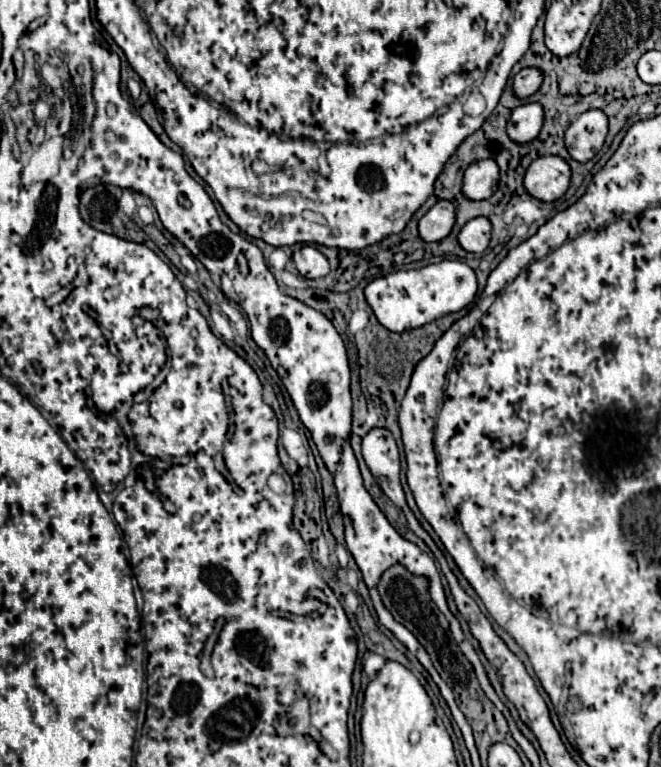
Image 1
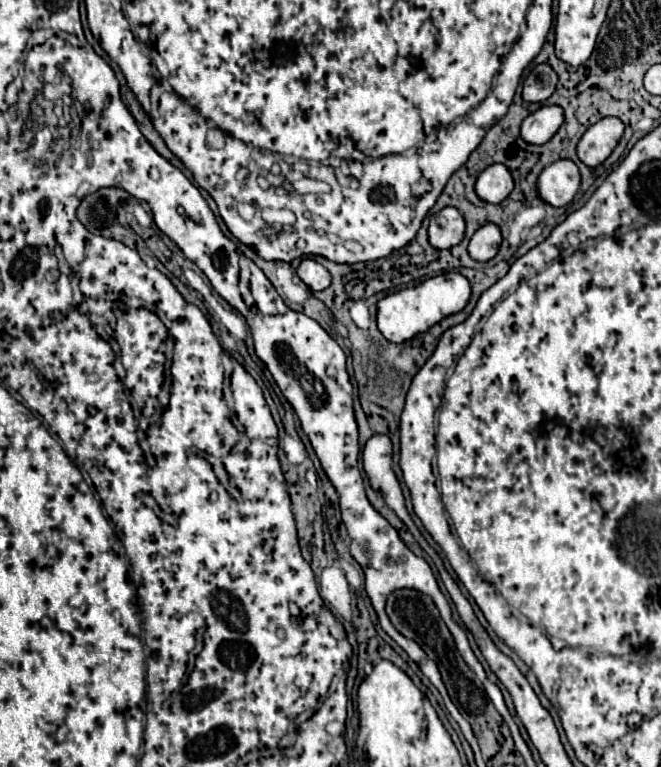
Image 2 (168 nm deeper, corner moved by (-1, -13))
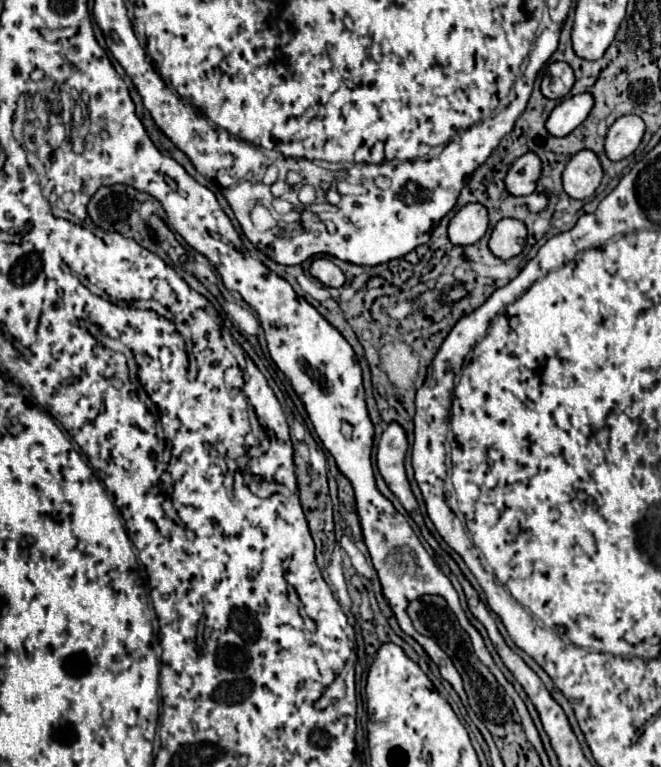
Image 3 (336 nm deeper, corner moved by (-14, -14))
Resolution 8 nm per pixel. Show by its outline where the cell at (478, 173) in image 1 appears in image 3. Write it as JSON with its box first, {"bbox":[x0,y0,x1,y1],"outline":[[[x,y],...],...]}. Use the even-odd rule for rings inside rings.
{"bbox":[505,152,541,196],"outline":[[[529,152],[523,154],[521,158],[517,158],[507,176],[505,176],[505,188],[511,196],[525,196],[531,194],[535,190],[535,182],[539,178],[539,168],[541,168],[541,160]]]}

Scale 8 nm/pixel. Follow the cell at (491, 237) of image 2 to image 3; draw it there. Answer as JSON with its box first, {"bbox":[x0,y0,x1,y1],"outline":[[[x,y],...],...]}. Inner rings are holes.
{"bbox":[489,218,527,260],"outline":[[[503,218],[493,228],[493,234],[489,238],[489,250],[493,252],[493,256],[507,260],[517,256],[523,250],[525,240],[527,240],[525,224],[521,220]]]}

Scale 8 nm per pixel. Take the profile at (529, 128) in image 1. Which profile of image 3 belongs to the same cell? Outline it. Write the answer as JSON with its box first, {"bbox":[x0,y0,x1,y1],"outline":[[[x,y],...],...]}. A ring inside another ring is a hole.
{"bbox":[545,94,593,138],"outline":[[[587,94],[571,96],[553,108],[551,116],[545,122],[545,128],[551,136],[563,138],[563,136],[571,134],[587,118],[591,108],[593,108],[591,96],[587,96]]]}

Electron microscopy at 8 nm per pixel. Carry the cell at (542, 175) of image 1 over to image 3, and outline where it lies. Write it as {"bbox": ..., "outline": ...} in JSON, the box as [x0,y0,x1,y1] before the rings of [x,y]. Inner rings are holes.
{"bbox":[563,152,603,200],"outline":[[[577,152],[563,170],[563,190],[573,200],[589,198],[603,178],[601,164],[593,152]]]}

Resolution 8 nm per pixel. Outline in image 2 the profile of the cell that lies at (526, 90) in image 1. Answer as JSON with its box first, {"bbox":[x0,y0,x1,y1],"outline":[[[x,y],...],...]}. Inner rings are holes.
{"bbox":[522,63,558,103],"outline":[[[548,63],[536,65],[524,81],[524,89],[522,89],[524,101],[530,101],[530,103],[546,101],[554,93],[556,81],[558,81],[556,71]]]}

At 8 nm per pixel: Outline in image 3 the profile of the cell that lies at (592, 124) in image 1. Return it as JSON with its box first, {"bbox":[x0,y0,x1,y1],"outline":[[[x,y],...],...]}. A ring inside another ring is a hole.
{"bbox":[605,114,645,162],"outline":[[[629,114],[617,118],[605,136],[605,154],[609,160],[617,162],[635,152],[645,132],[645,124],[639,116]]]}

